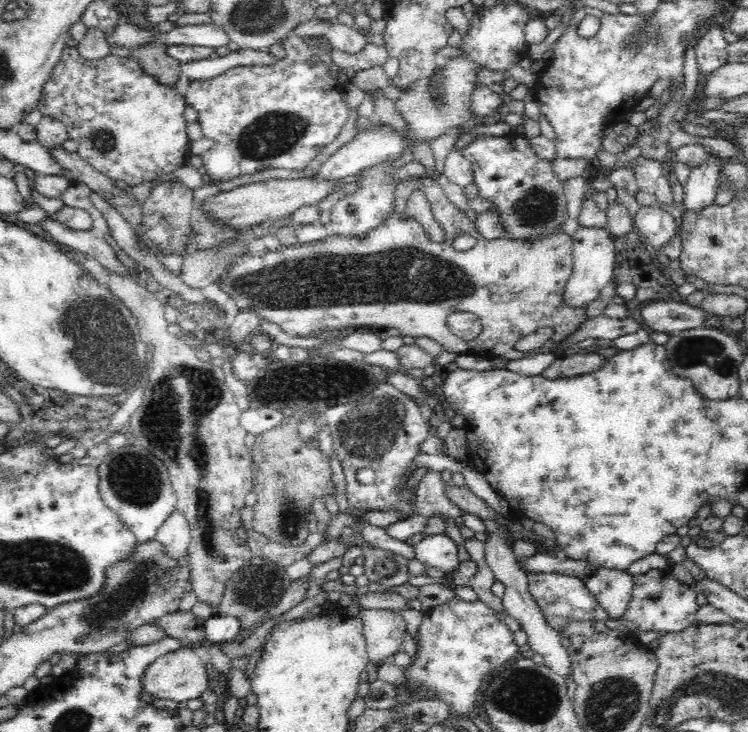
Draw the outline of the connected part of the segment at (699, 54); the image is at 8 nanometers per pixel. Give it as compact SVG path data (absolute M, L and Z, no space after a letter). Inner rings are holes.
M710 24L704 30L706 33L695 42L694 47L700 74L706 79L714 70L718 70L731 60L727 51L728 43L723 35L724 27Z

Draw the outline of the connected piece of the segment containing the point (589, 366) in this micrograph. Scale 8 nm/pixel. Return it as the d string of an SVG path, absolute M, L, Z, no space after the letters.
M596 351L564 356L557 355L554 362L541 375L552 380L572 378L600 370L600 367L604 366L604 362L606 362L606 357Z

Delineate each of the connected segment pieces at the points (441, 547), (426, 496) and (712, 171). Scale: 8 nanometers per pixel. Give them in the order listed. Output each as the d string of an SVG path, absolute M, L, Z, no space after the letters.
M444 533L428 535L415 544L415 558L426 566L434 566L449 574L458 570L458 545Z
M428 469L417 482L415 490L416 515L439 516L444 520L447 516L455 519L462 515L462 511L447 497L445 493L446 482L441 477L441 472Z
M710 153L706 160L692 169L684 186L682 211L698 211L715 204L724 160L722 156Z

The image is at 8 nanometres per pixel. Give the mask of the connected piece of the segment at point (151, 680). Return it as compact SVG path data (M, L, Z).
M195 646L181 647L152 662L142 678L143 692L148 692L162 700L174 700L178 703L201 698L201 694L209 689L209 680L212 676L207 672L208 665L198 658L195 649Z

